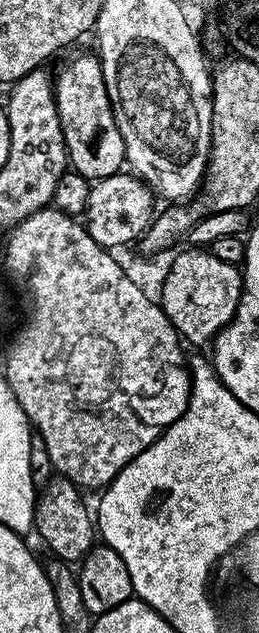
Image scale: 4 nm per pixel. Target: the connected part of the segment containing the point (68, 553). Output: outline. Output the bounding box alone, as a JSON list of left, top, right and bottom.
[35,475,98,563]

